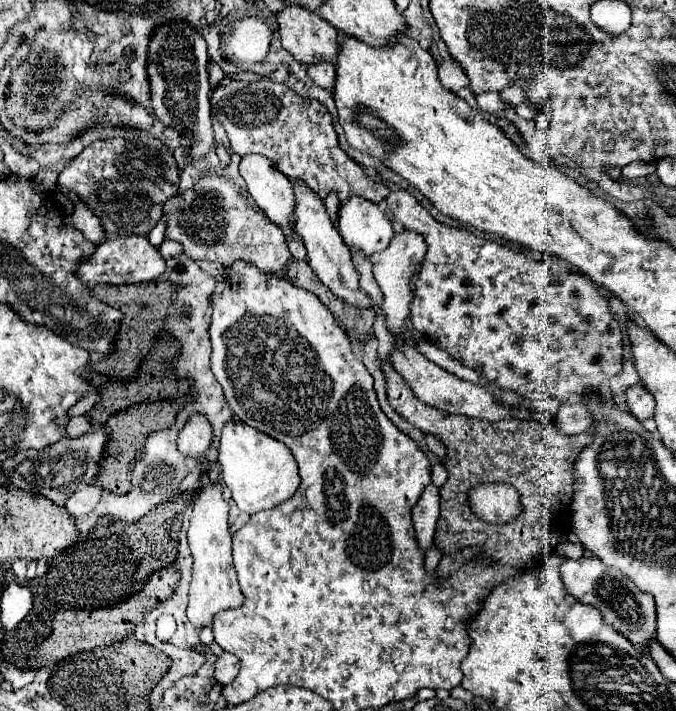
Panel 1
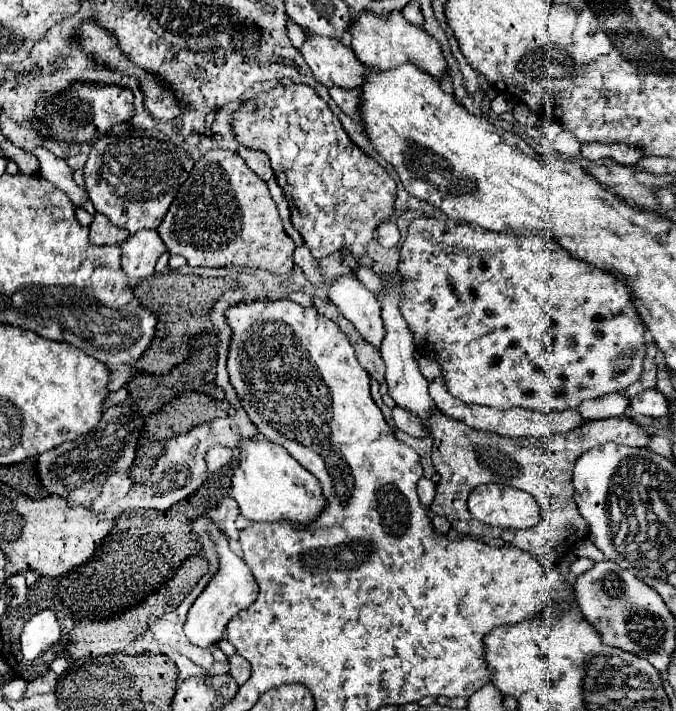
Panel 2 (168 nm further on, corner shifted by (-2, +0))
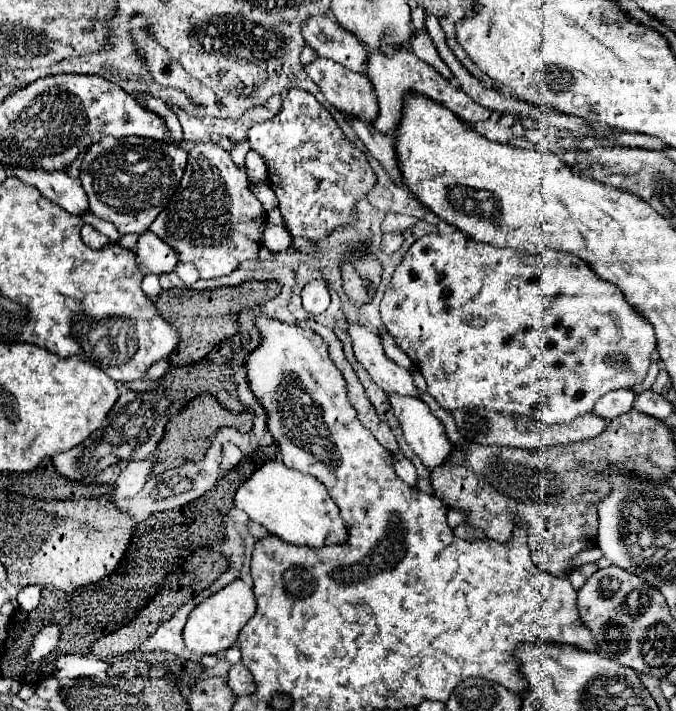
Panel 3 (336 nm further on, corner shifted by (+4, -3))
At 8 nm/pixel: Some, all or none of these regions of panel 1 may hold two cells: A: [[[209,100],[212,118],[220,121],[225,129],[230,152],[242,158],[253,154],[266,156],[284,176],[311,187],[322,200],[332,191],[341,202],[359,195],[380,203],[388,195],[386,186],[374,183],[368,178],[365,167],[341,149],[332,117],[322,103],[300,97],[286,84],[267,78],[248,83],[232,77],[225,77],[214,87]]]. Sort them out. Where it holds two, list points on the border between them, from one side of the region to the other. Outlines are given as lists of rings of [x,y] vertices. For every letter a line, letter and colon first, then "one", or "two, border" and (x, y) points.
A: one

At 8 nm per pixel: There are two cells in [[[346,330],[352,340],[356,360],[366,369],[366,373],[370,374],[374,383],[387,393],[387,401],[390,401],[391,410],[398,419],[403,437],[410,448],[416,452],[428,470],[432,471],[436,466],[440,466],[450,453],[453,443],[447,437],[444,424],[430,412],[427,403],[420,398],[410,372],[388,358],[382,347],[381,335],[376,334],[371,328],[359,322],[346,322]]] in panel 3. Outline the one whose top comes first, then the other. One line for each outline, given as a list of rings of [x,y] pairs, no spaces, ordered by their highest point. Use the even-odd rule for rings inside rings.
[[[346,322],[356,360],[385,393],[400,393],[419,397],[419,390],[406,368],[402,368],[384,353],[381,335],[359,322]]]
[[[387,393],[387,401],[390,401],[391,410],[393,410],[395,418],[398,419],[404,439],[406,439],[410,448],[416,452],[422,464],[431,471],[436,466],[440,466],[450,453],[453,443],[447,437],[444,424],[430,412],[431,410],[427,403],[420,396],[415,397],[415,395],[400,393]]]

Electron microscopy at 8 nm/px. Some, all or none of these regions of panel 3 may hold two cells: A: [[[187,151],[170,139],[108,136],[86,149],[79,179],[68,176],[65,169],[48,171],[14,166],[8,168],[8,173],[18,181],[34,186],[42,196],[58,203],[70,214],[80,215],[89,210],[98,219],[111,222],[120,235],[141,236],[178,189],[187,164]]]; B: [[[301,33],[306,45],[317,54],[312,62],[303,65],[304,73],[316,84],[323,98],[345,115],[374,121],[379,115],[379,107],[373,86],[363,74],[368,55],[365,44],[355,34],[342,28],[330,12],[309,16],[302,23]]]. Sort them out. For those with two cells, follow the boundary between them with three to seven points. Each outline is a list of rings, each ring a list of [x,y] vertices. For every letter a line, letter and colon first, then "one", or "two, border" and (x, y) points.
A: two, border (79, 179), (86, 196), (86, 207), (88, 209)
B: two, border (316, 55), (329, 57), (349, 69), (362, 73)

